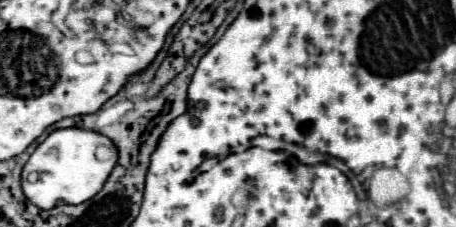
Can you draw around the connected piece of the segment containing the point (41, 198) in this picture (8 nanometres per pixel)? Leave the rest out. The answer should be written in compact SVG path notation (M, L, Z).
M61 128L51 132L35 148L23 168L21 186L25 196L41 210L51 210L59 200L65 200L67 204L83 204L103 188L117 158L119 152L107 136L83 128Z

